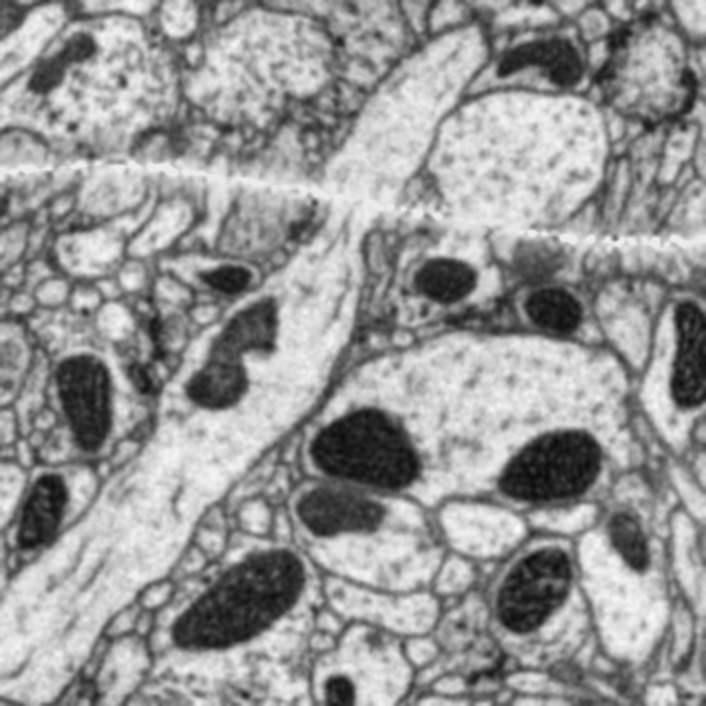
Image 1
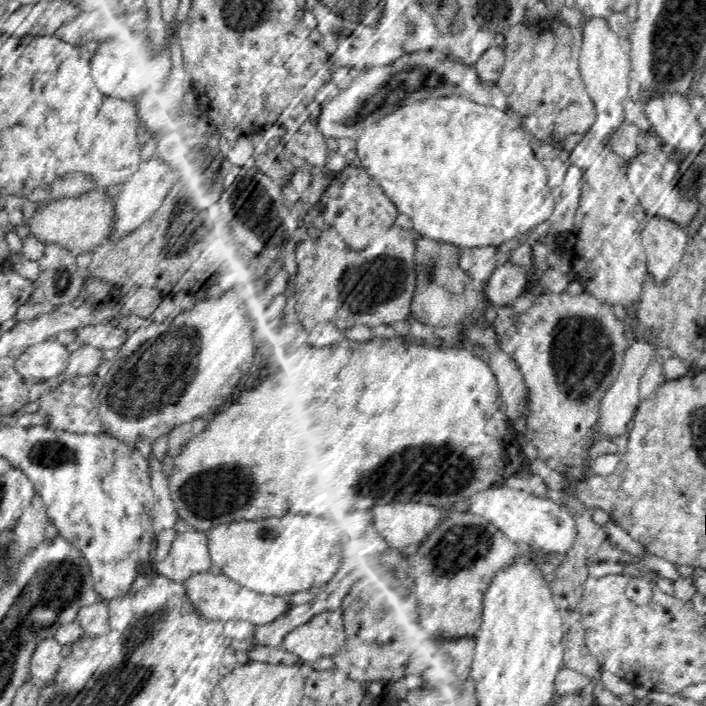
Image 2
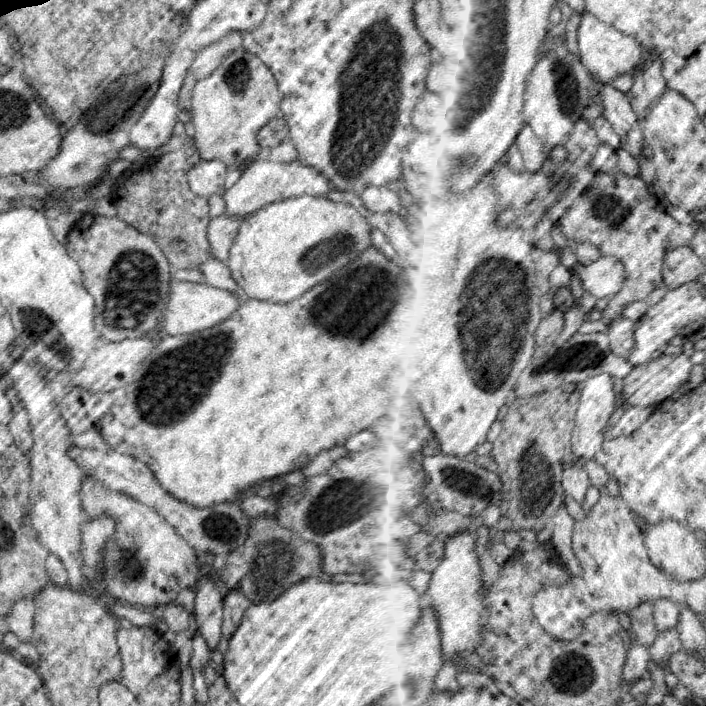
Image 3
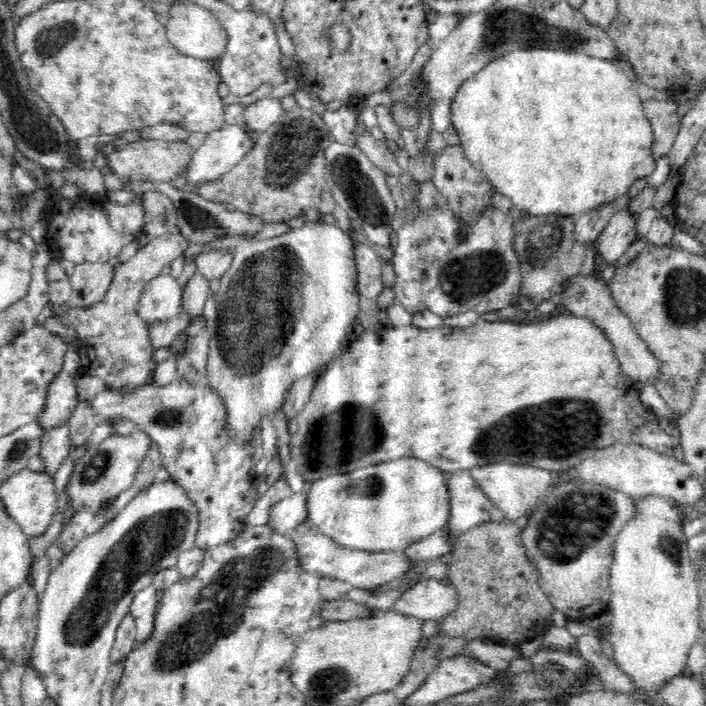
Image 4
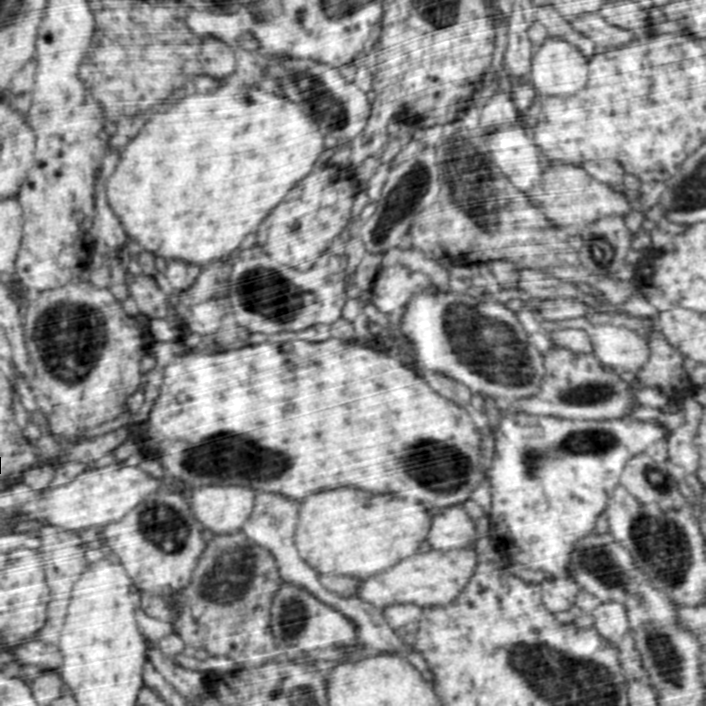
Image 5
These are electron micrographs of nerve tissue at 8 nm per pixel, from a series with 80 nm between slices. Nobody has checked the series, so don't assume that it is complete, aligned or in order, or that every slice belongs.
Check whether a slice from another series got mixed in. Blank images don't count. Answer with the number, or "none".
none

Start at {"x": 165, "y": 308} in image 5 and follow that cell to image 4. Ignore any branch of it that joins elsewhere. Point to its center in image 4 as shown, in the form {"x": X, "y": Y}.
{"x": 614, "y": 241}

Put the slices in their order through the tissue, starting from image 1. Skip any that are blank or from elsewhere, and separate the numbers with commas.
1, 3, 4, 2, 5

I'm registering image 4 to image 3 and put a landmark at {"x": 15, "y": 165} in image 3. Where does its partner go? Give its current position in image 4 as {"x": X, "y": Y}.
{"x": 615, "y": 702}

